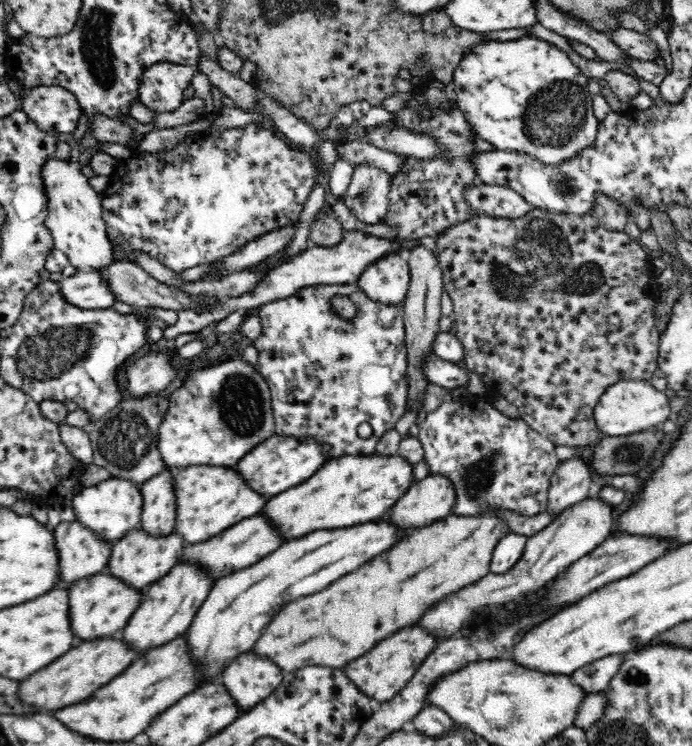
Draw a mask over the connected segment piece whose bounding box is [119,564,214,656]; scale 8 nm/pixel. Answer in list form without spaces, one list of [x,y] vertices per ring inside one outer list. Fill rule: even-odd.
[[[186,564],[174,566],[166,576],[160,578],[144,592],[140,606],[136,608],[126,628],[119,633],[123,642],[138,652],[138,656],[142,656],[152,648],[158,648],[162,644],[170,643],[174,638],[184,636],[192,625],[198,608],[210,594],[214,580],[208,576],[209,574],[204,574],[203,568],[198,570]]]

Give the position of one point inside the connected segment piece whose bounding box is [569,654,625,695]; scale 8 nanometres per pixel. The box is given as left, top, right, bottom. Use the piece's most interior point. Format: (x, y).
(595, 677)

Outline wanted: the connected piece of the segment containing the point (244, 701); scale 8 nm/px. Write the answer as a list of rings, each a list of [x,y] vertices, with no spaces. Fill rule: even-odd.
[[[248,651],[238,656],[220,676],[231,698],[242,710],[250,710],[268,698],[282,682],[283,671],[270,659]]]

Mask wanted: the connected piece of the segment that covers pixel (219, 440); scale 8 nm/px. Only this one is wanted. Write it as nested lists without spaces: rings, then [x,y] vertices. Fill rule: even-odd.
[[[235,356],[216,361],[209,366],[192,370],[182,377],[183,385],[174,390],[169,399],[164,420],[161,422],[157,447],[168,466],[234,466],[254,446],[275,435],[276,421],[271,407],[271,393],[266,379],[242,358]]]

